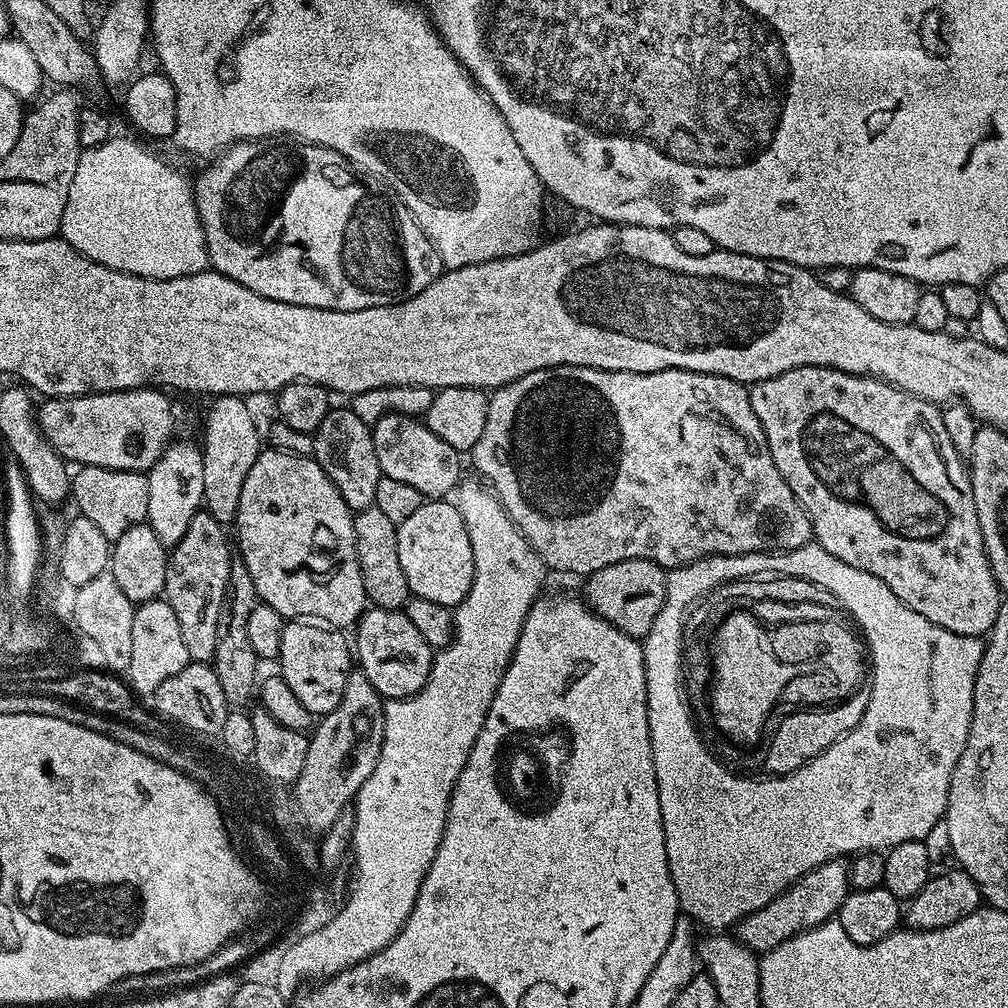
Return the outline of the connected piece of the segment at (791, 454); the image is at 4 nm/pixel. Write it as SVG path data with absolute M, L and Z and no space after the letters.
M802 366L794 370L786 370L769 380L759 380L751 385L748 401L758 414L758 422L768 439L770 458L774 458L774 466L778 466L778 474L786 478L790 490L798 498L798 502L808 511L812 523L812 535L815 543L821 544L834 558L842 558L850 566L858 566L858 570L866 570L866 574L874 574L874 578L882 578L890 590L910 610L918 610L922 618L930 618L934 626L942 626L954 634L963 636L983 637L992 631L994 622L998 618L998 610L1002 593L996 584L988 555L984 549L982 530L978 526L978 510L974 506L972 493L972 478L965 461L954 450L954 442L946 434L946 426L942 426L942 411L929 400L911 396L892 384L882 380L875 380L873 376L855 376L846 374L842 370L833 368L819 368L818 366Z

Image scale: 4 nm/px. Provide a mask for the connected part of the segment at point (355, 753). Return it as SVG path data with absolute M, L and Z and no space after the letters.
M359 670L349 672L346 678L346 690L342 690L342 702L334 706L325 716L319 717L313 727L306 750L306 762L302 762L302 774L298 774L294 785L294 805L307 831L312 834L323 834L334 826L339 816L355 801L360 788L374 774L374 766L378 766L378 754L382 750L384 737L384 706L385 701L370 686L370 678Z

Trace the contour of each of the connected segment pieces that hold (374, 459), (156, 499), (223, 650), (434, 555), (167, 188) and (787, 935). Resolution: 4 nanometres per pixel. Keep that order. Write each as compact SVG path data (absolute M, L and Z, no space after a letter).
M329 407L326 418L322 418L322 422L316 427L312 456L322 466L330 482L334 482L338 494L342 494L346 506L353 513L375 505L374 494L382 475L378 466L378 454L374 454L374 438L370 425L362 422L362 418L358 418L351 407Z
M173 442L168 445L167 450L158 458L154 467L148 469L148 485L150 486L150 499L148 499L146 510L148 511L147 524L158 534L158 542L164 544L165 549L175 548L178 542L182 542L182 534L186 534L186 528L190 526L190 518L194 518L196 512L201 511L204 504L203 494L203 451L192 444L179 444Z
M233 559L230 566L230 582L226 586L226 598L222 602L222 614L218 614L218 638L214 658L210 661L218 674L222 694L226 694L229 705L232 706L244 706L251 696L253 699L258 688L258 661L254 654L254 646L250 646L250 637L246 635L250 613L253 612L256 603L258 597L254 578L250 578L250 570L246 570L243 560Z
M444 498L429 499L397 527L396 537L398 562L402 562L402 571L406 574L408 591L412 596L426 598L451 609L464 601L474 582L474 550L470 546L470 534L466 534L466 522L462 522L462 514L455 503Z
M113 138L100 148L81 151L74 182L70 182L70 198L66 198L59 235L86 258L142 278L169 280L205 271L209 267L208 247L196 209L193 181L136 140Z
M843 859L831 860L810 870L801 880L795 880L782 894L769 904L754 910L735 925L734 932L741 944L757 954L777 948L782 942L794 938L797 932L824 924L839 913L842 902L848 897L848 864Z

